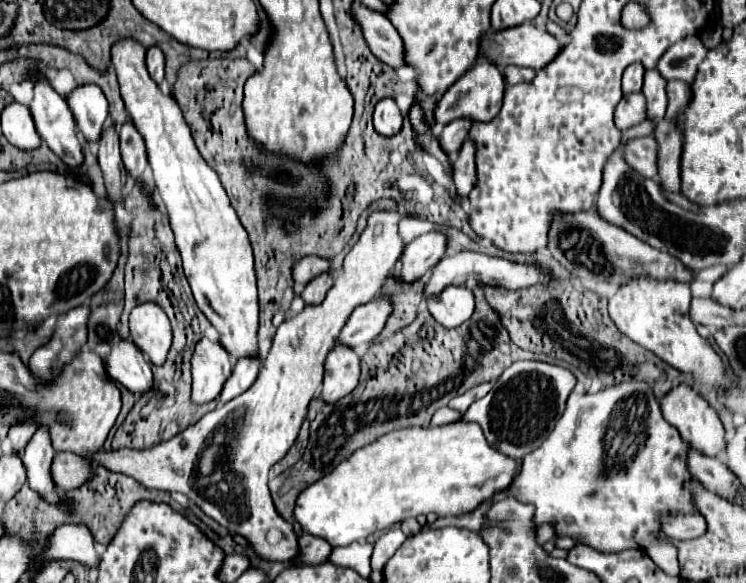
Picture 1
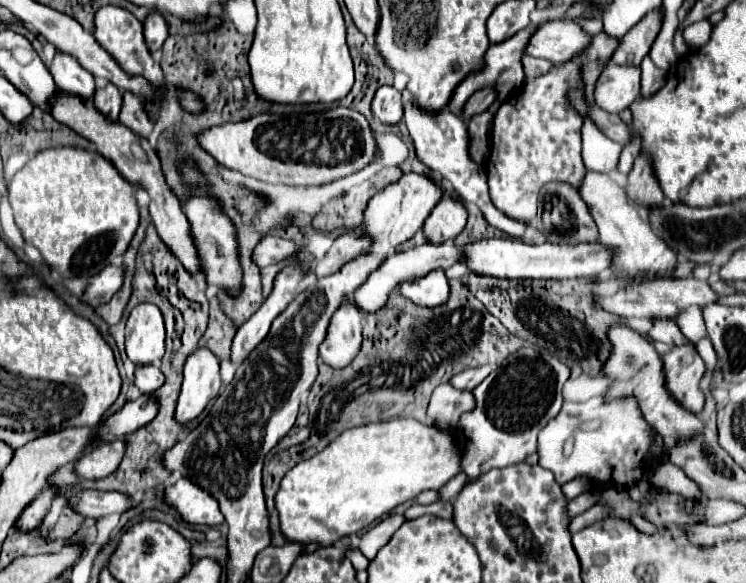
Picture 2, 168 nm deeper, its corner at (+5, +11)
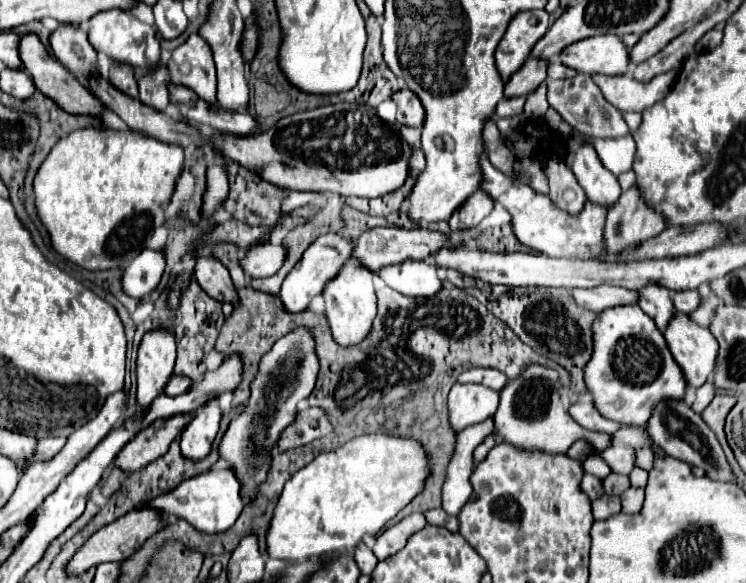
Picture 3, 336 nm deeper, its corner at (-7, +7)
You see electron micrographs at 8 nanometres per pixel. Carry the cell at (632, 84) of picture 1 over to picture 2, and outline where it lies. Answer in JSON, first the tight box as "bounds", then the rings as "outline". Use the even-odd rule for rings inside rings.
{"bounds":[612,10,664,66],"outline":[[[664,10],[648,12],[636,26],[632,26],[618,42],[616,52],[612,54],[614,64],[622,66],[640,66],[642,58],[650,52],[660,28],[664,22]]]}

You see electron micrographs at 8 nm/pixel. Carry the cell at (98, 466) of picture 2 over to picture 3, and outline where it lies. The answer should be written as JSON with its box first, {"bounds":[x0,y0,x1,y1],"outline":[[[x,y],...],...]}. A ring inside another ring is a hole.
{"bounds":[114,416,184,472],"outline":[[[172,416],[166,420],[156,420],[148,428],[140,430],[136,438],[132,438],[116,456],[114,464],[122,472],[136,472],[162,456],[170,442],[180,434],[180,428],[184,424],[184,416]]]}

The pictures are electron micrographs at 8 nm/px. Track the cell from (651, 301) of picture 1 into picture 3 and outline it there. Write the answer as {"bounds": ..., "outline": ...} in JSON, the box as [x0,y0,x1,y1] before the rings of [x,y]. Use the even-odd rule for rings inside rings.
{"bounds":[570,142,622,210],"outline":[[[590,142],[576,148],[576,152],[572,154],[572,160],[570,160],[570,168],[572,168],[578,184],[584,188],[586,198],[592,200],[592,204],[604,204],[606,210],[616,204],[616,200],[620,198],[620,192],[622,192],[618,178],[612,176],[612,172],[608,172],[600,164]]]}

